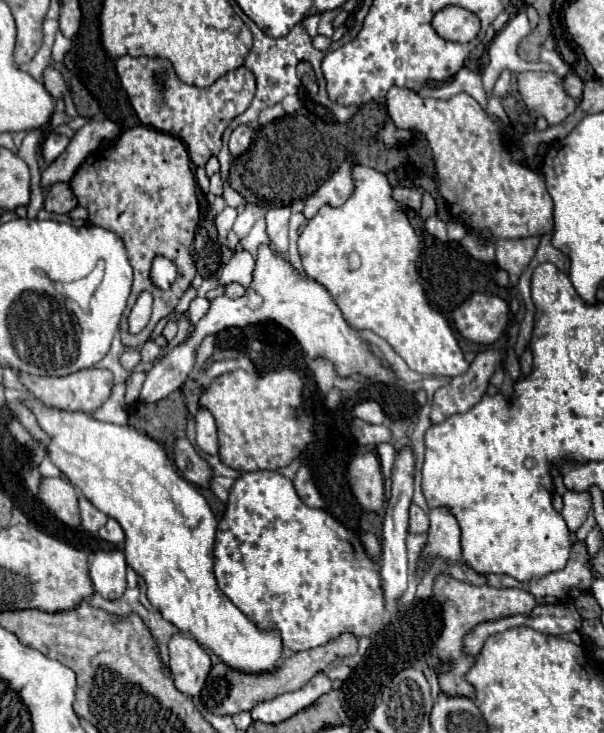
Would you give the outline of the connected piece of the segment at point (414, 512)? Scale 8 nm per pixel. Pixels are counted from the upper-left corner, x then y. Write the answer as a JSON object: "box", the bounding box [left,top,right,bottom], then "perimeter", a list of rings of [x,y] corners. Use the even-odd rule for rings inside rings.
{"box":[409,504,429,534],"perimeter":[[[411,504],[411,510],[409,510],[409,532],[411,534],[419,534],[419,532],[427,532],[427,530],[429,530],[427,512],[423,512],[417,504]]]}

